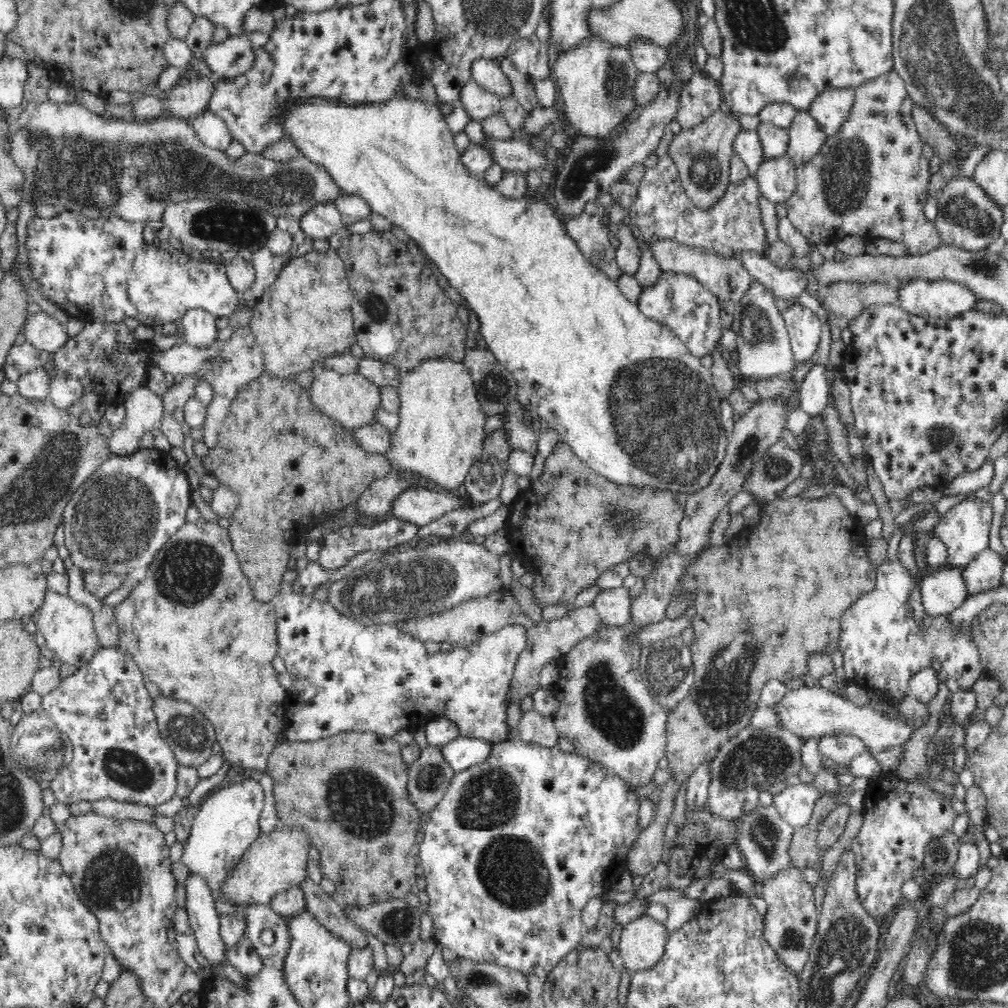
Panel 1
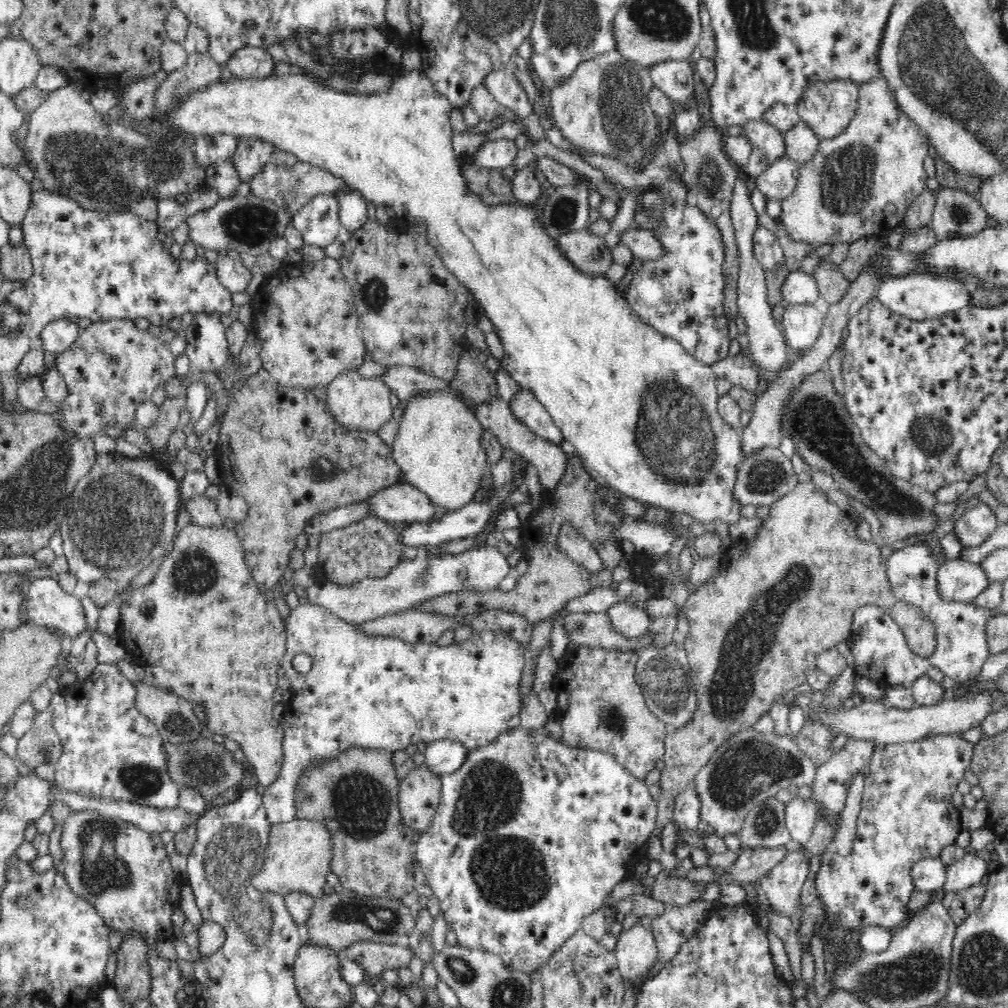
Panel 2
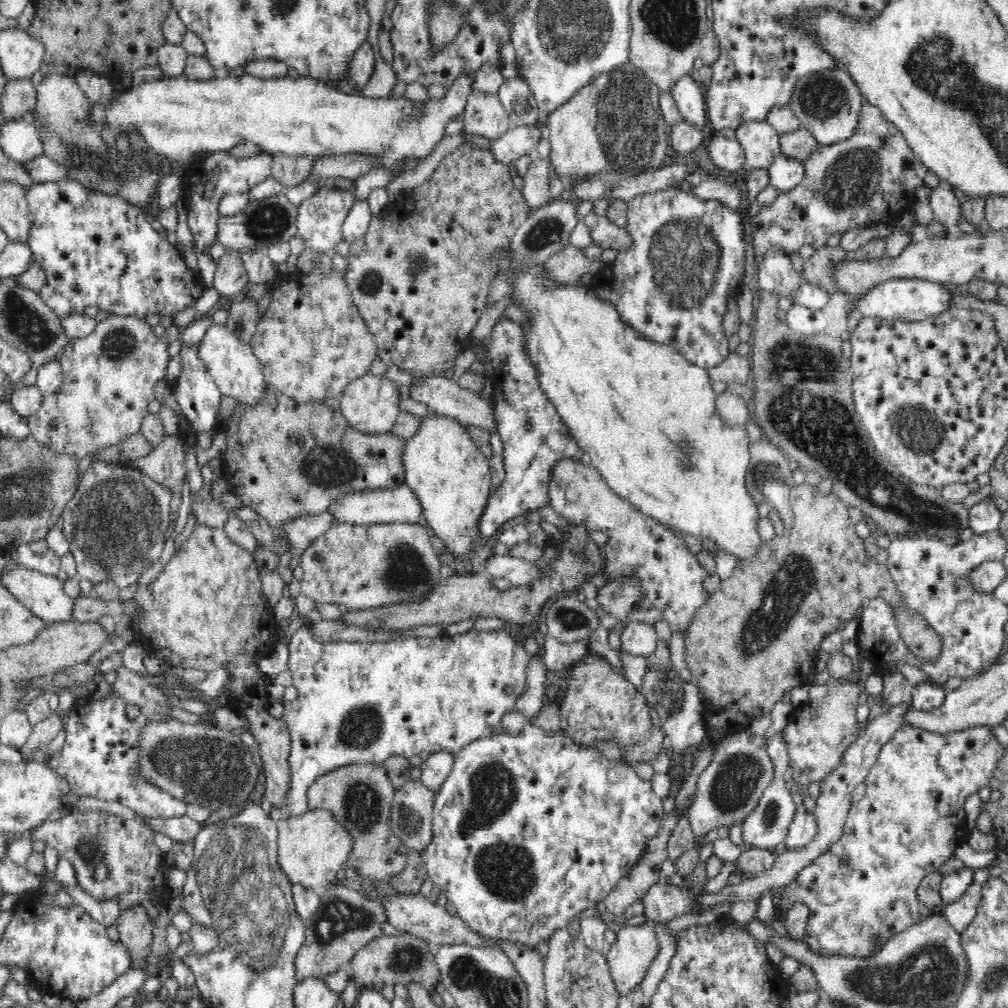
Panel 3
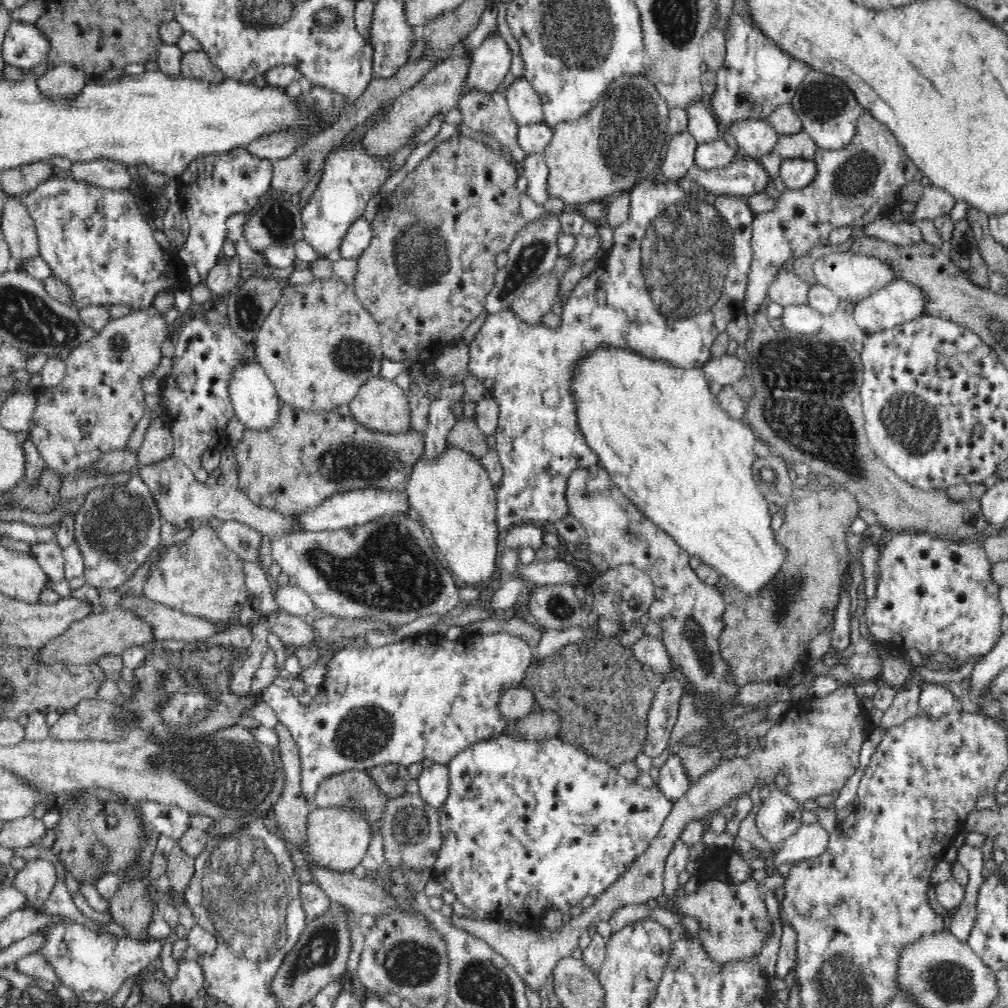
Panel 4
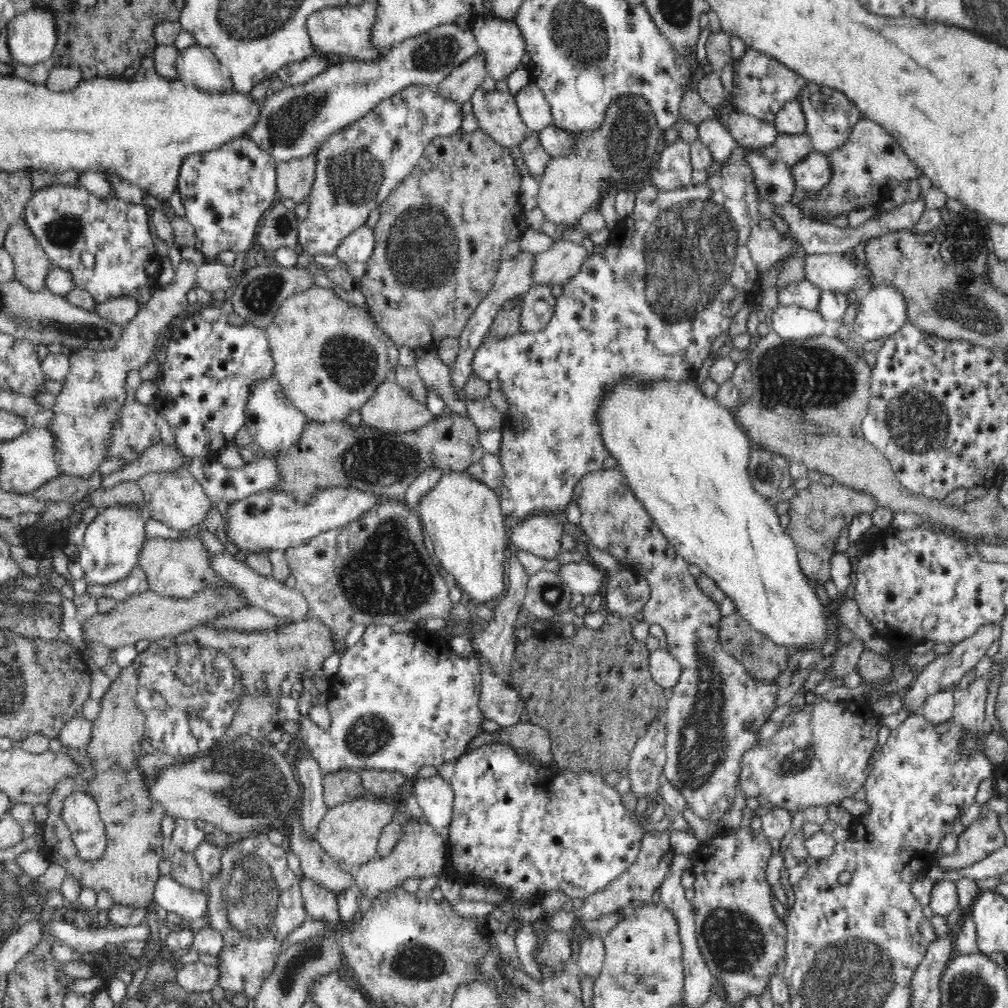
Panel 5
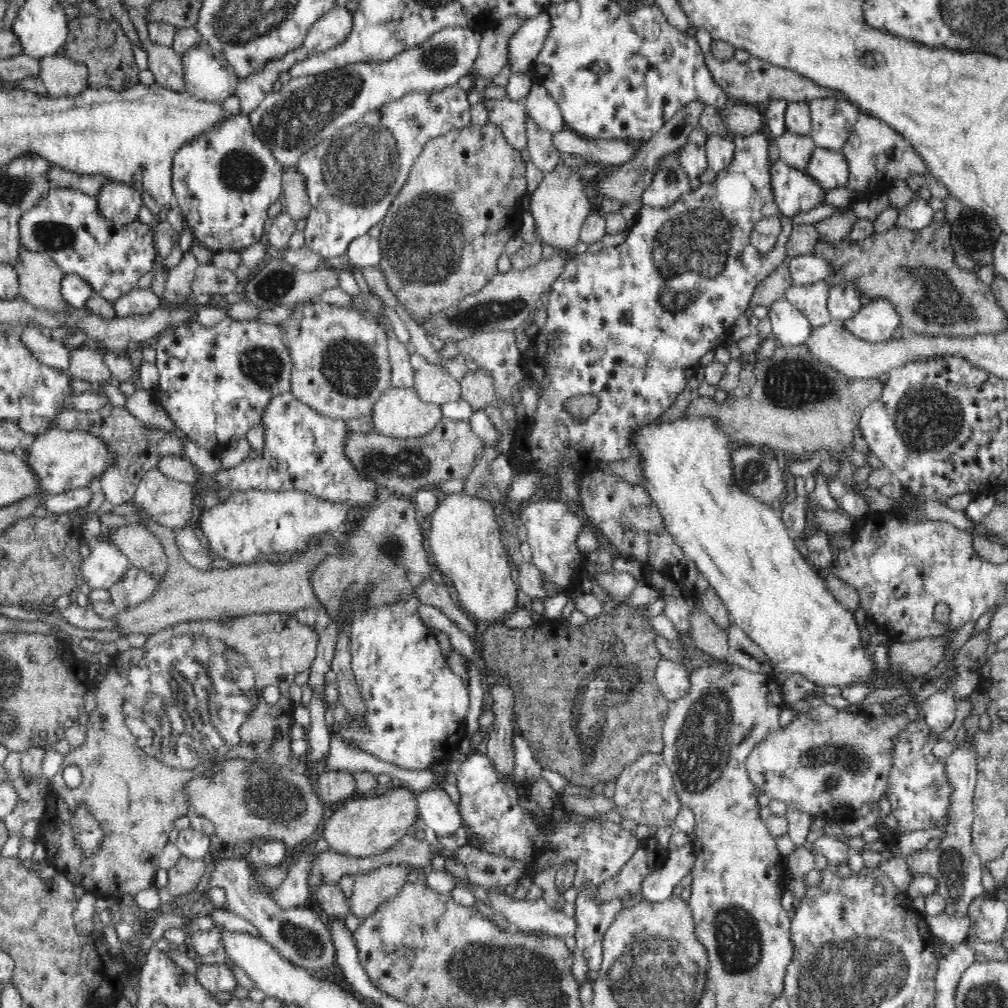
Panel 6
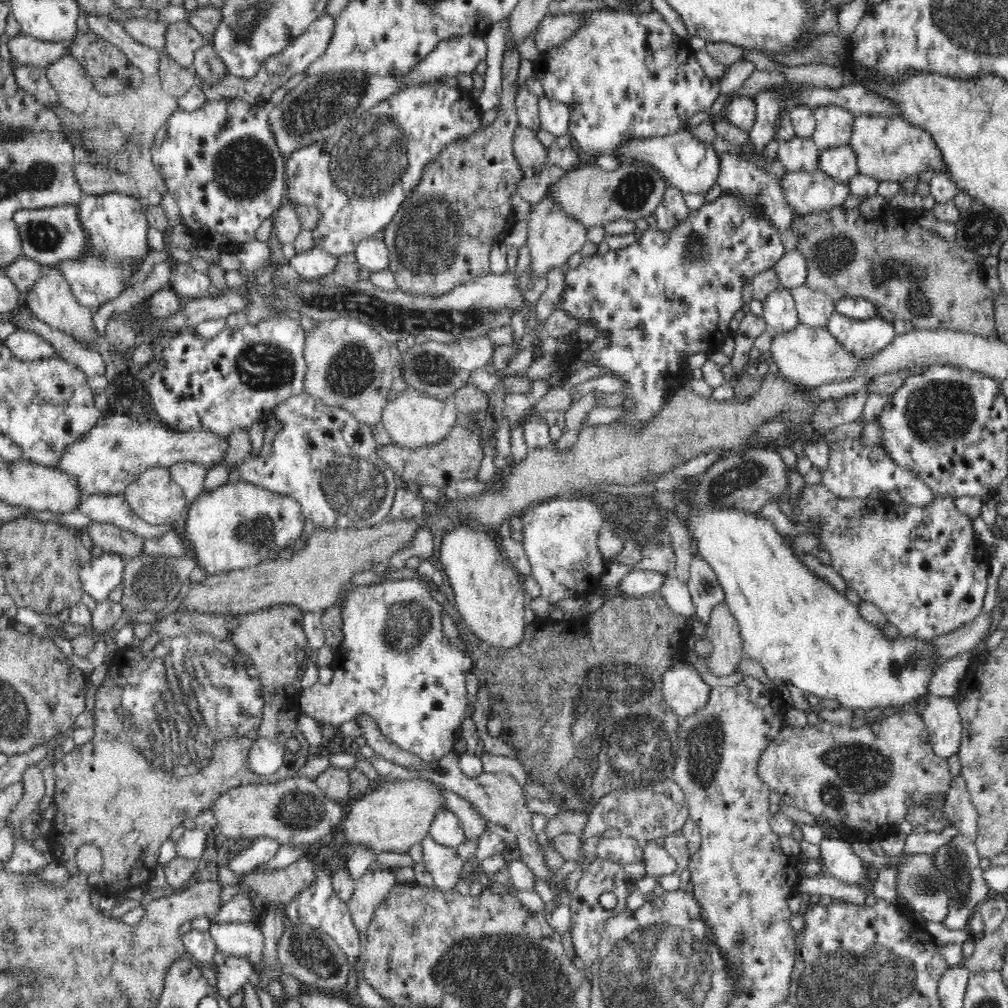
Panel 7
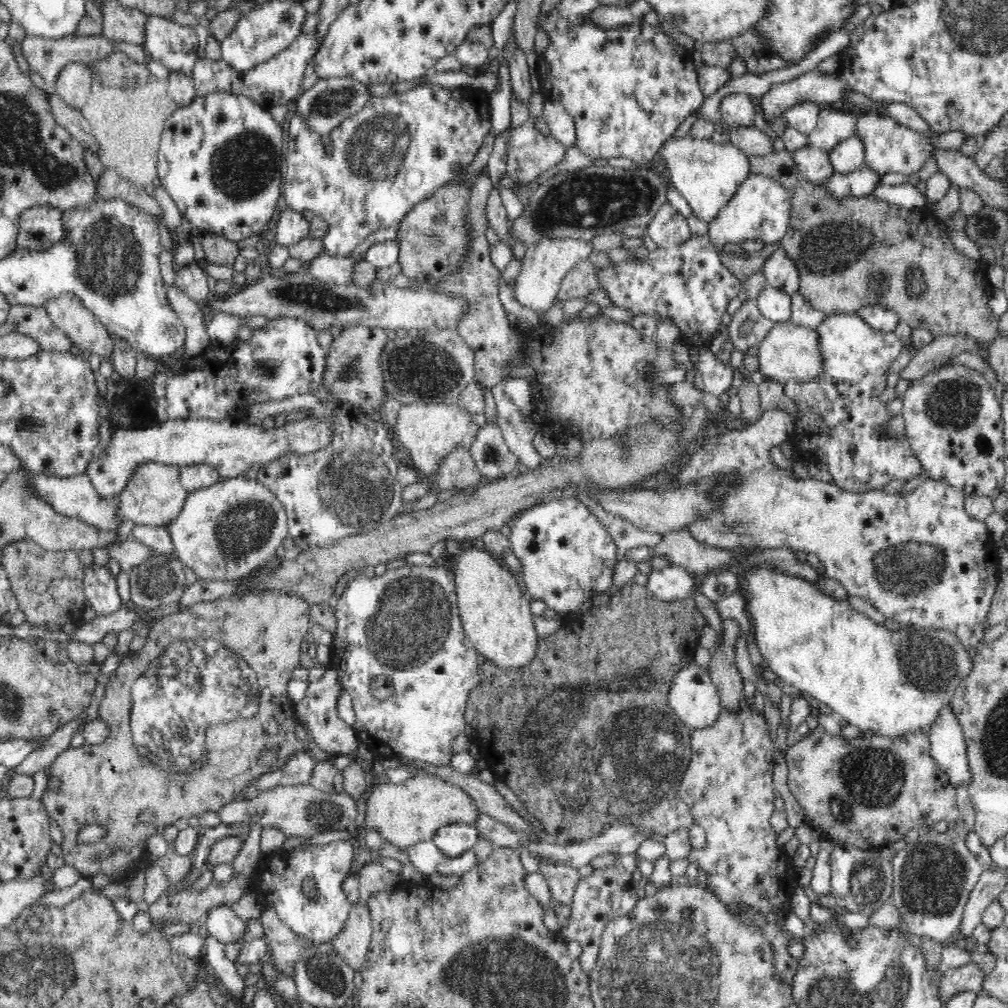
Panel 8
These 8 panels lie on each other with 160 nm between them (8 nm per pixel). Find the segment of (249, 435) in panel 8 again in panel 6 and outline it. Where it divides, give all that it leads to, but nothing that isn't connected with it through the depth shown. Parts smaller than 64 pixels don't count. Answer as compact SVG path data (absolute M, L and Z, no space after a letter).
M56 428L34 438L34 442L32 442L32 447L30 448L30 454L27 457L28 460L26 459L26 464L37 474L37 484L40 485L45 493L62 494L62 492L68 492L75 488L96 487L99 478L109 468L118 466L118 458L120 457L110 449L110 445L106 445L101 438L98 438L91 432Z

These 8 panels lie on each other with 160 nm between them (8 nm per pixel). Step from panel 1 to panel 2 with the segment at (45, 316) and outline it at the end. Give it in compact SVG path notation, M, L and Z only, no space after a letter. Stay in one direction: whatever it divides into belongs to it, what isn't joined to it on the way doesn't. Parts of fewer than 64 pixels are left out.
M68 319L54 320L42 328L36 346L42 351L61 354L76 342L80 330L78 324Z

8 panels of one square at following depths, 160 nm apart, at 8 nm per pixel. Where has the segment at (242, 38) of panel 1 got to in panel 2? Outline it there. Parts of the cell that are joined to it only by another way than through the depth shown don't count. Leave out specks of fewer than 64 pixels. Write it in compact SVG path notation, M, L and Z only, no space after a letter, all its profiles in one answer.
M243 46L235 50L224 64L230 74L238 79L262 79L272 75L274 59L266 49L257 46Z

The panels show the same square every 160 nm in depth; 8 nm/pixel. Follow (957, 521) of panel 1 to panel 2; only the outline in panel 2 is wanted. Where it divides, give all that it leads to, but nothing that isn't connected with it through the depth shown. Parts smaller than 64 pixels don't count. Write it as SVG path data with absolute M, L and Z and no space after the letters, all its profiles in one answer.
M978 503L962 509L953 529L961 550L972 550L983 545L997 527L996 523L994 511L989 505Z

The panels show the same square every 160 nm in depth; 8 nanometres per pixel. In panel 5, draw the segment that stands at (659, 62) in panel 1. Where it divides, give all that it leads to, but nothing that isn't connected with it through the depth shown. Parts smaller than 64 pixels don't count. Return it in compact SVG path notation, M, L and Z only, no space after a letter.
M721 118L704 121L697 127L699 141L708 147L712 160L720 164L726 161L737 146L737 142L730 134L730 131L722 124Z

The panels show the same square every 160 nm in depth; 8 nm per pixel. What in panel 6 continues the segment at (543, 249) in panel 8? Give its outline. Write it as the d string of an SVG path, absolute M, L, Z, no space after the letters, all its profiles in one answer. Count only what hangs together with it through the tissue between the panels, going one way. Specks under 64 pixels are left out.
M560 163L557 165L554 172L544 173L540 185L531 195L527 210L533 217L534 236L540 239L542 246L551 246L555 252L572 253L580 241L582 225L590 214L590 200L584 194L585 184L582 184L578 168L562 166Z

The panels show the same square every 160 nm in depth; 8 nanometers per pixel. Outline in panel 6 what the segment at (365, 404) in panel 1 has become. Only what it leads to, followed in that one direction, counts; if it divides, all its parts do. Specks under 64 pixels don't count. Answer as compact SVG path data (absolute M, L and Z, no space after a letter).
M413 388L386 390L373 407L373 423L378 433L394 438L420 438L427 435L443 417L441 405L423 401Z

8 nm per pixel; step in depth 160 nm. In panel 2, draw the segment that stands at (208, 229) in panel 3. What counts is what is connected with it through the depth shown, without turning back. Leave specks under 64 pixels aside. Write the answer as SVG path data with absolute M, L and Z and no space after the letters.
M240 135L237 137L235 153L232 156L234 165L238 169L241 182L247 180L270 160L275 146L266 139L254 135Z

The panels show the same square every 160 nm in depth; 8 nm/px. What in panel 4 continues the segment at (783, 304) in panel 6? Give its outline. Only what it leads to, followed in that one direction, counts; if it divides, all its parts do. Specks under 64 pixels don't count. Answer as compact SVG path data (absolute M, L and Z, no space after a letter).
M789 305L783 309L782 327L792 333L812 335L824 324L824 316L809 305Z

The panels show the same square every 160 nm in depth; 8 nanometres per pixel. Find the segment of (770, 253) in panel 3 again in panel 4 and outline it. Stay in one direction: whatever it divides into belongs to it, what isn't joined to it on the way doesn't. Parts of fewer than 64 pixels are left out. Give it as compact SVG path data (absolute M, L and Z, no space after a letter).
M780 268L767 292L768 301L774 301L781 307L789 305L809 305L811 285L802 280L794 271Z

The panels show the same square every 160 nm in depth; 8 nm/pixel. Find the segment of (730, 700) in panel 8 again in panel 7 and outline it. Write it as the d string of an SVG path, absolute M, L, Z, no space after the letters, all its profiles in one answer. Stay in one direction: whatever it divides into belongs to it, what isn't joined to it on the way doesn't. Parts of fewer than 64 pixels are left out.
M725 602L712 609L708 631L713 650L694 662L704 664L707 671L716 677L735 674L745 658L745 650L737 620Z

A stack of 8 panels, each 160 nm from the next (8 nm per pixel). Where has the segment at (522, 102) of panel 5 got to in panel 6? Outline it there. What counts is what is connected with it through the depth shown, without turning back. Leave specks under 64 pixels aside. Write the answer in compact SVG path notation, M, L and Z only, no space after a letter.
M532 85L524 100L525 111L545 132L556 134L566 128L557 102L542 85Z

